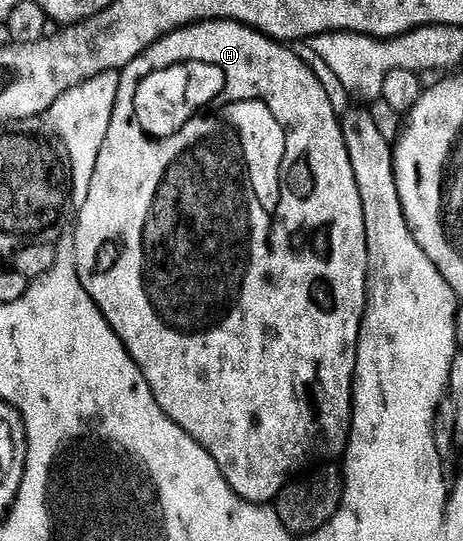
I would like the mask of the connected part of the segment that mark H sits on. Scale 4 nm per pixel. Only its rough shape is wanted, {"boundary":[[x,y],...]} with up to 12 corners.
{"boundary":[[231,20],[121,69],[74,265],[266,506],[345,449],[339,113]]}

